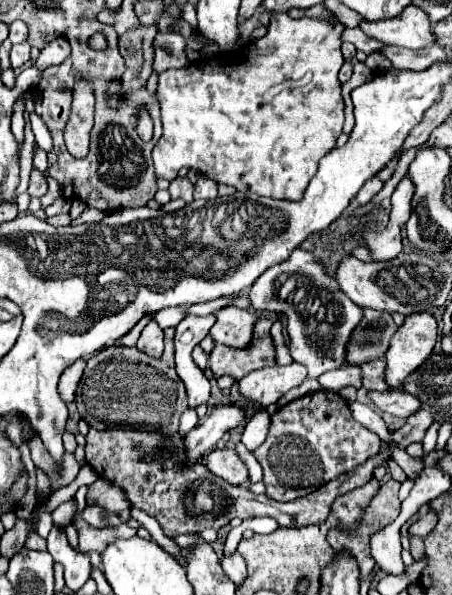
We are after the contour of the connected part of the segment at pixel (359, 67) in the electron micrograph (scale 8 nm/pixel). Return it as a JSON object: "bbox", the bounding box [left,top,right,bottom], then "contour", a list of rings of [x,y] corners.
{"bbox":[343,63,371,105],"contour":[[[357,63],[357,65],[353,67],[351,79],[349,79],[347,83],[343,83],[343,99],[345,99],[345,105],[351,103],[351,91],[353,91],[355,87],[363,85],[363,83],[369,81],[369,79],[371,79],[371,69],[367,69],[365,63]]]}

